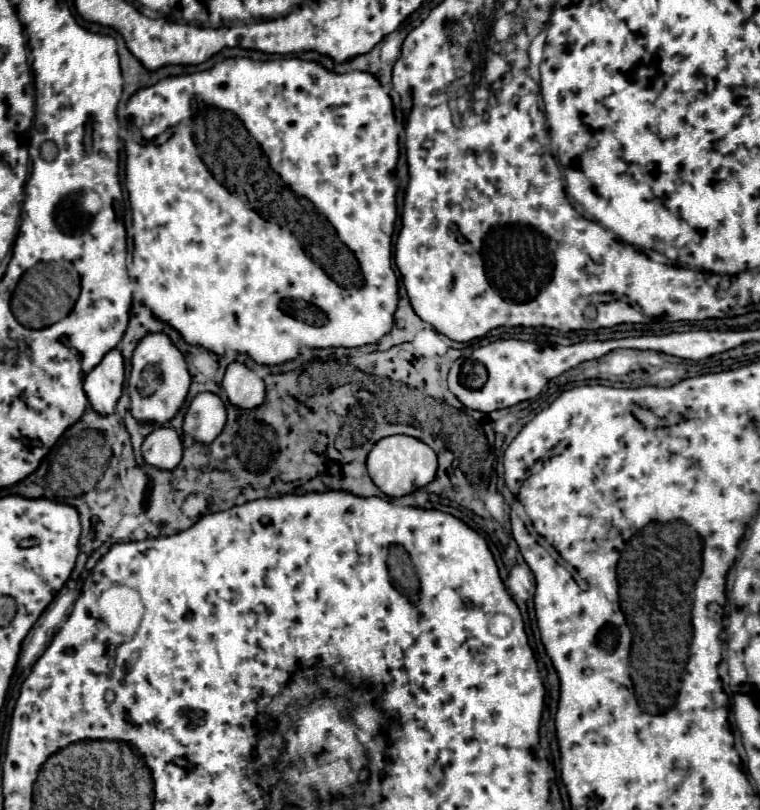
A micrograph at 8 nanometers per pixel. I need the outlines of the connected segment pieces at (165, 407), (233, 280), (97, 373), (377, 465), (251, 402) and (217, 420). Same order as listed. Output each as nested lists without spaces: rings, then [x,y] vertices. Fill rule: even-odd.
[[[147,334],[135,348],[131,358],[131,376],[129,376],[129,396],[131,396],[131,414],[137,422],[169,422],[185,402],[191,376],[187,372],[183,354],[173,346],[165,334]]]
[[[225,58],[203,72],[169,76],[153,86],[137,90],[129,98],[125,156],[125,188],[129,192],[133,214],[133,266],[129,268],[129,274],[135,276],[139,284],[143,304],[151,308],[153,316],[165,320],[171,328],[177,328],[187,344],[201,346],[215,354],[223,354],[231,348],[239,354],[247,354],[257,364],[275,366],[295,360],[303,346],[357,348],[375,344],[385,336],[385,332],[389,332],[389,328],[393,328],[393,312],[399,304],[399,286],[391,260],[391,238],[397,220],[395,166],[399,160],[399,126],[391,96],[373,74],[359,70],[337,74],[317,62],[301,58]],[[325,220],[335,228],[339,240],[329,234],[333,228],[321,224]],[[343,250],[351,250],[359,266],[343,266]]]
[[[115,348],[105,354],[105,358],[87,374],[83,382],[87,400],[97,414],[107,416],[115,412],[115,404],[123,392],[123,380],[123,356]]]
[[[389,436],[379,440],[367,458],[369,476],[375,482],[375,486],[389,498],[401,498],[407,496],[429,482],[433,482],[437,474],[437,454],[421,440],[411,436]]]
[[[239,362],[229,364],[223,378],[223,390],[233,406],[245,410],[257,408],[257,404],[263,404],[265,400],[263,380],[253,370]]]
[[[201,392],[189,404],[183,420],[183,432],[193,436],[199,444],[211,444],[225,426],[225,406],[219,396]]]

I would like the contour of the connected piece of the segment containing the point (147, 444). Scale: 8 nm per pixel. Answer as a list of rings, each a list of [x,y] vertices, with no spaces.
[[[157,428],[143,442],[143,460],[161,470],[173,470],[181,462],[183,446],[173,428]]]

